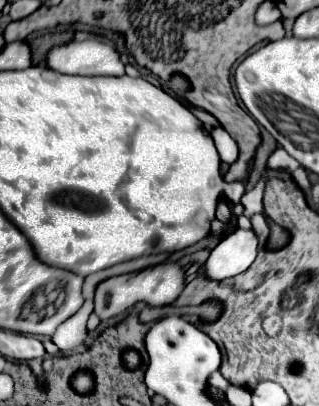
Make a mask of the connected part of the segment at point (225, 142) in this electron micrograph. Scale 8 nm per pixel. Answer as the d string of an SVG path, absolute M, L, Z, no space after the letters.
M217 124L213 130L211 130L211 136L217 144L217 150L219 150L219 156L225 164L233 164L238 158L239 150L237 142Z

